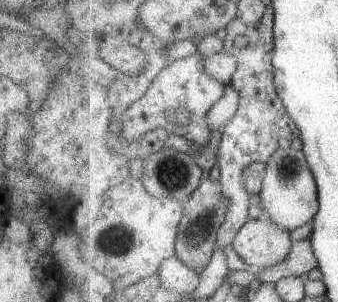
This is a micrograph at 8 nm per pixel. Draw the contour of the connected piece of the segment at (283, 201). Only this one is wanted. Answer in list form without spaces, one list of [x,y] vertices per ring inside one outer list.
[[[280,148],[269,159],[266,167],[263,189],[259,196],[259,207],[264,217],[289,231],[312,221],[319,212],[318,185],[304,151]]]

